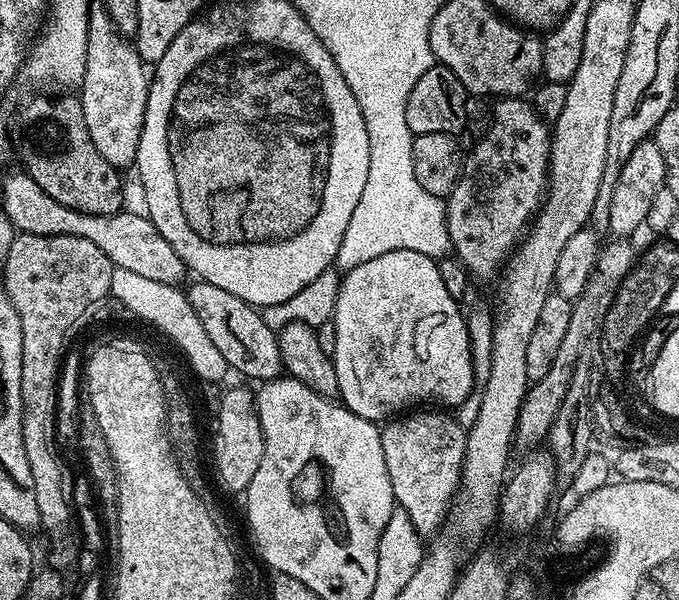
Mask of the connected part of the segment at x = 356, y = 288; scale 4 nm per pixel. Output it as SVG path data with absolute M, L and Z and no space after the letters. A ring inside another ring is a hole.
M392 250L390 253L382 254L381 257L363 262L362 265L354 266L353 269L345 271L336 290L336 310L334 313L336 329L338 330L334 359L338 374L338 386L340 387L338 396L344 407L367 420L387 422L399 417L401 413L413 406L431 405L428 404L431 400L437 400L440 404L452 404L451 406L463 404L469 396L473 395L476 388L474 378L476 368L471 358L471 342L468 337L465 313L462 308L460 312L460 307L461 305L450 294L450 290L446 290L446 285L442 283L439 263L435 259L427 257L426 254L420 254L414 250Z

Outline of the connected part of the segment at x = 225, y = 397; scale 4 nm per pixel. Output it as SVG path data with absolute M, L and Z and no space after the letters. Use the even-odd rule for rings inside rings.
M232 388L219 397L219 408L214 419L216 437L210 440L210 460L216 463L216 476L228 492L243 493L258 474L264 453L264 431L256 413L253 389Z

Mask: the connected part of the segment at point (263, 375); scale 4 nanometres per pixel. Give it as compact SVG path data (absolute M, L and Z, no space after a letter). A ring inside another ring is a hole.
M197 279L196 284L189 283L186 295L194 313L202 322L207 337L214 342L215 349L225 358L227 367L234 373L241 372L255 382L267 382L277 379L284 372L284 363L280 353L280 337L270 326L266 326L263 315L253 305L247 304L226 290L210 282Z

